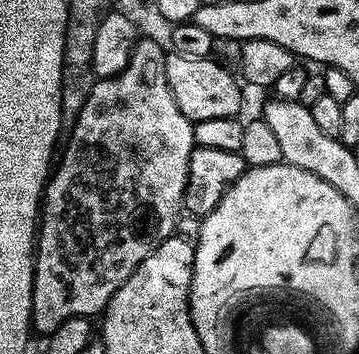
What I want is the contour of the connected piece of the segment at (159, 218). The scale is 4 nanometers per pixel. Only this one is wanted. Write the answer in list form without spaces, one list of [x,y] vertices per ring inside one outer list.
[[[141,38],[134,46],[130,62],[120,74],[115,77],[98,79],[94,83],[91,94],[83,106],[83,110],[72,123],[73,134],[69,138],[69,146],[65,150],[65,158],[61,165],[56,165],[51,179],[45,185],[41,214],[39,217],[39,235],[35,249],[35,267],[33,269],[33,323],[42,334],[54,332],[67,318],[76,316],[88,316],[90,318],[104,313],[109,300],[131,278],[131,274],[140,264],[145,261],[155,249],[158,248],[167,237],[174,235],[177,219],[183,215],[185,203],[185,187],[188,182],[188,166],[195,147],[193,143],[194,121],[188,120],[179,110],[175,98],[171,94],[171,86],[167,82],[167,70],[165,69],[166,49],[160,48],[155,42]]]

